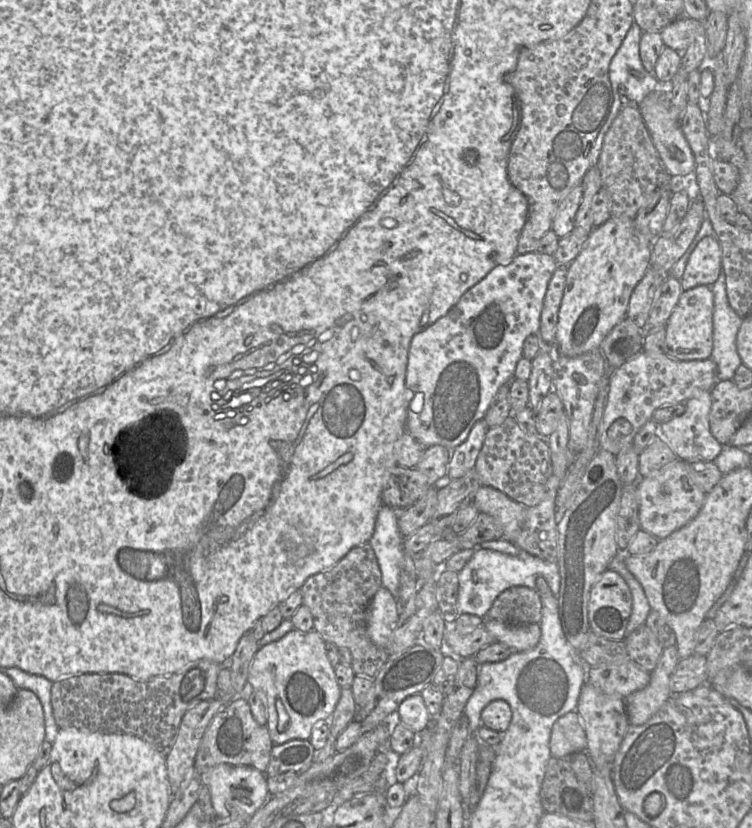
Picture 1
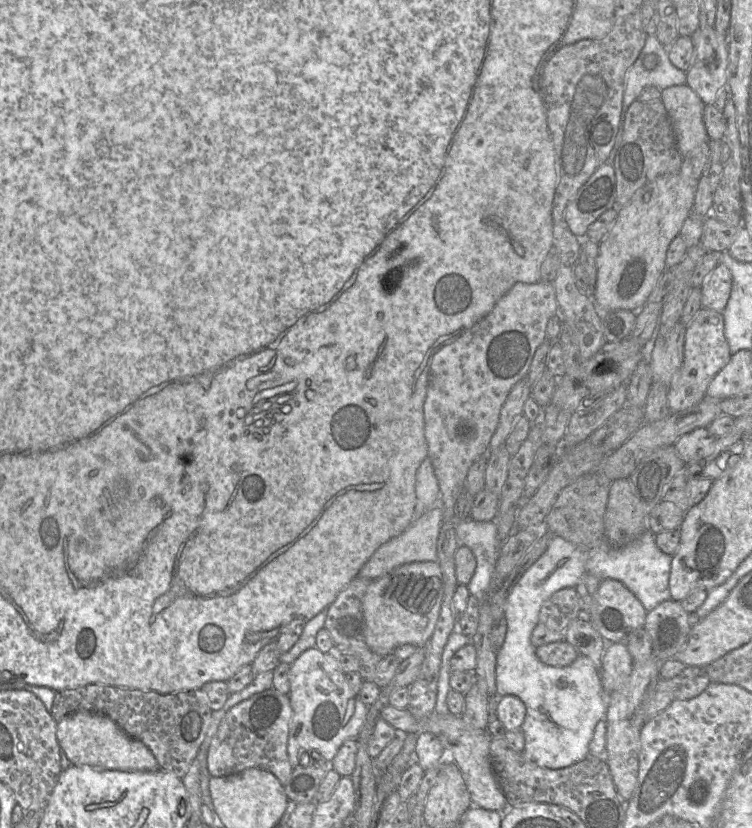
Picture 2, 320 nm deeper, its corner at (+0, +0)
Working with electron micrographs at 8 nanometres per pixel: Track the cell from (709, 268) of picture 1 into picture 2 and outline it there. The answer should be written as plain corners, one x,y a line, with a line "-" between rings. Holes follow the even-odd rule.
719,263
700,288
703,307
723,313
732,290
732,274
729,268

